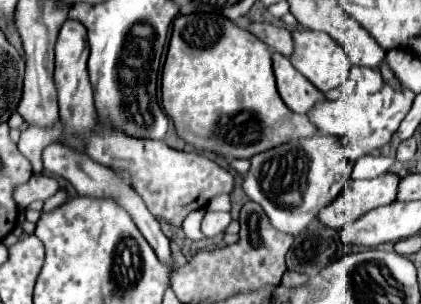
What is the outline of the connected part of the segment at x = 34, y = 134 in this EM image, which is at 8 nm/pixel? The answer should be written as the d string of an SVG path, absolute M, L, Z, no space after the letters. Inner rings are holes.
M61 118L51 126L51 128L41 128L37 124L33 126L27 126L23 132L21 132L21 138L19 138L19 152L31 160L33 164L33 172L39 174L43 168L41 168L41 154L43 150L53 144L53 142L59 142L65 134L65 128L63 128L63 122Z

